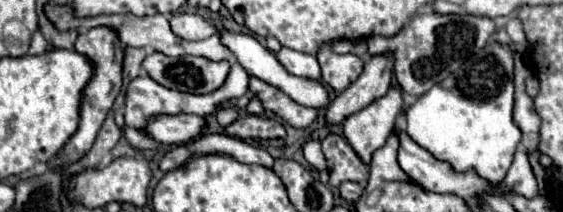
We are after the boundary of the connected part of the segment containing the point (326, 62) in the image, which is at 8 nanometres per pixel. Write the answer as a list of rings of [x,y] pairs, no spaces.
[[[327,42],[317,50],[317,60],[321,66],[321,78],[325,78],[325,84],[335,92],[345,90],[363,72],[363,60],[355,54],[335,54],[333,42]]]

